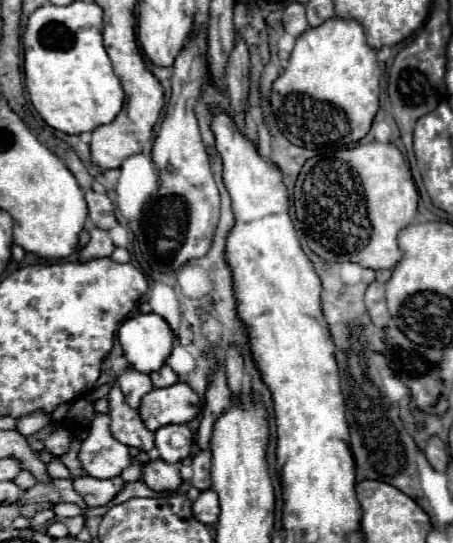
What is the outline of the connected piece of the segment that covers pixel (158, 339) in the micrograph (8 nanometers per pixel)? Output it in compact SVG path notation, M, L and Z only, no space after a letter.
M137 314L119 328L127 366L137 372L157 372L173 350L173 332L157 314Z

